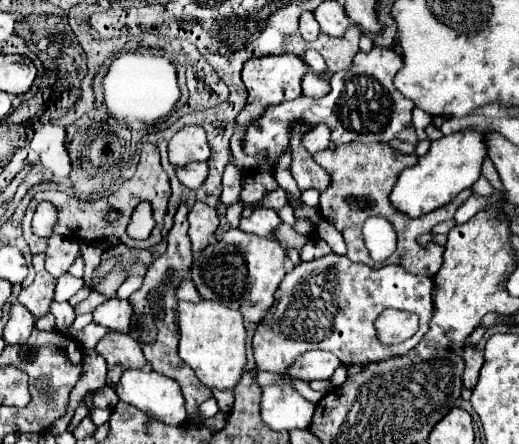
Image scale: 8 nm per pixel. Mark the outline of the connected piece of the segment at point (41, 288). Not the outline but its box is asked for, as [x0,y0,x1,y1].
[17,255,55,317]

